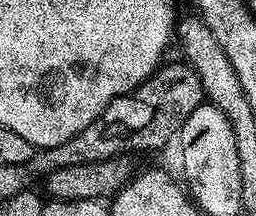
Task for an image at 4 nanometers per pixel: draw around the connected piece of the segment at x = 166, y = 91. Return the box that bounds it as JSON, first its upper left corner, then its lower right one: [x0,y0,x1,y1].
[25,60,206,178]

